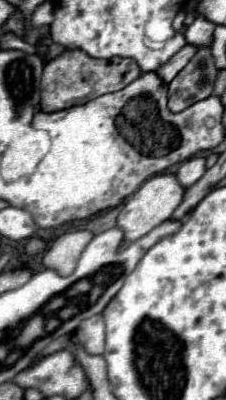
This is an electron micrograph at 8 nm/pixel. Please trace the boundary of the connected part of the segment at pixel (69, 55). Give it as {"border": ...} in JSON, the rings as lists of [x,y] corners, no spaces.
{"border":[[[67,49],[59,57],[51,59],[43,69],[41,81],[41,107],[45,111],[67,109],[69,105],[85,103],[93,97],[113,93],[129,85],[133,79],[141,75],[139,65],[129,57],[113,57],[113,59],[93,59],[81,49]]]}

